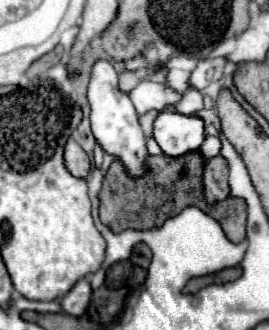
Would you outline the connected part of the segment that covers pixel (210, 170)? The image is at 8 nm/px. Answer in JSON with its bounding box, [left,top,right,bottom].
[204,157,228,203]

